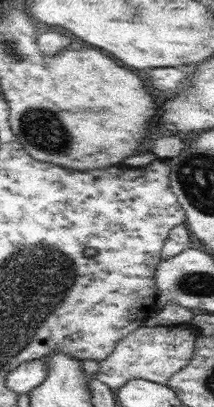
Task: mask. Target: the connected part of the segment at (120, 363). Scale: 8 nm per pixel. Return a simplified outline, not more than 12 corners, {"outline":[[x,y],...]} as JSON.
{"outline":[[141,326],[100,362],[114,391],[160,384],[187,366],[194,328]]}

